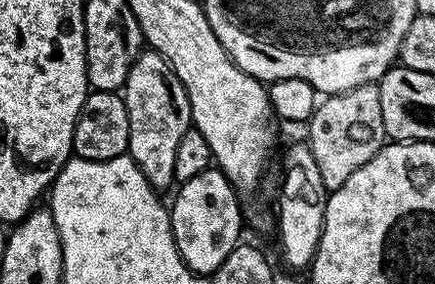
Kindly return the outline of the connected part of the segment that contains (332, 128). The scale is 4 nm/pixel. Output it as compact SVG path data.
M367 83L327 96L312 112L307 127L306 142L314 153L314 161L318 161L322 185L326 185L330 193L337 191L342 184L350 181L350 173L362 169L362 165L366 165L370 157L377 155L386 142L379 86Z

